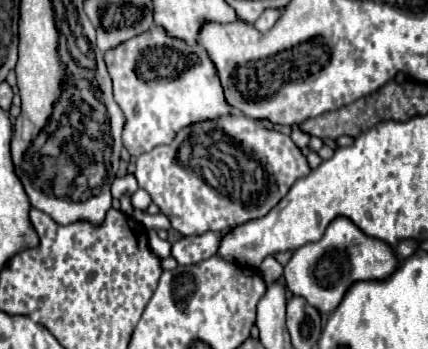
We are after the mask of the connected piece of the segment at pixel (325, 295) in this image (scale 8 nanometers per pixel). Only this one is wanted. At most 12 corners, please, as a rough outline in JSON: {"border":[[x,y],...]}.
{"border":[[337,216],[293,252],[287,288],[331,314],[353,282],[389,278],[387,242]]}

